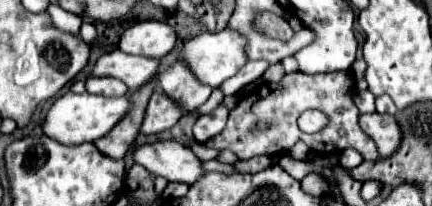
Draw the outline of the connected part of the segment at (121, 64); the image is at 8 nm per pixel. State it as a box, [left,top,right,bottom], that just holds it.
[93,51,161,91]

